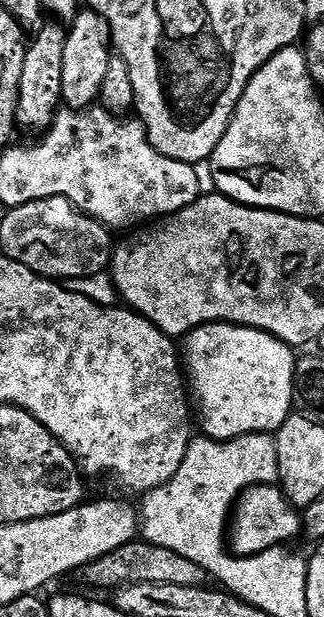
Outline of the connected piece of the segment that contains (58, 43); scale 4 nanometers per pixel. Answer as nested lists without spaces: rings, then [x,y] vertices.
[[[54,20],[44,21],[25,52],[25,72],[21,72],[21,96],[17,96],[17,127],[45,132],[63,106],[61,71],[65,69],[67,30]]]

